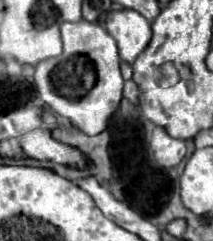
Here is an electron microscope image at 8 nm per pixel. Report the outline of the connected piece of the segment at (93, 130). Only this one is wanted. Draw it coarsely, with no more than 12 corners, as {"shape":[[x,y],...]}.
{"shape":[[60,24],[64,50],[36,64],[38,96],[94,136],[122,100],[114,38]]}

